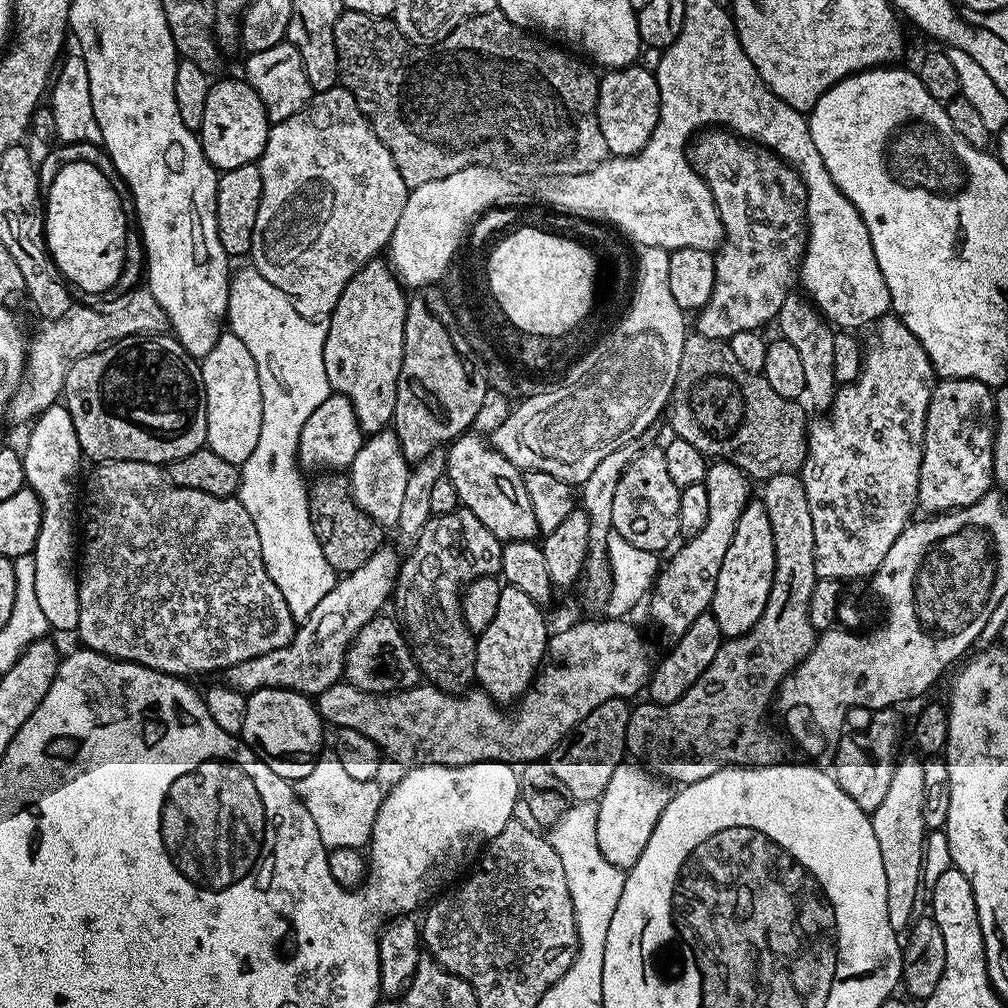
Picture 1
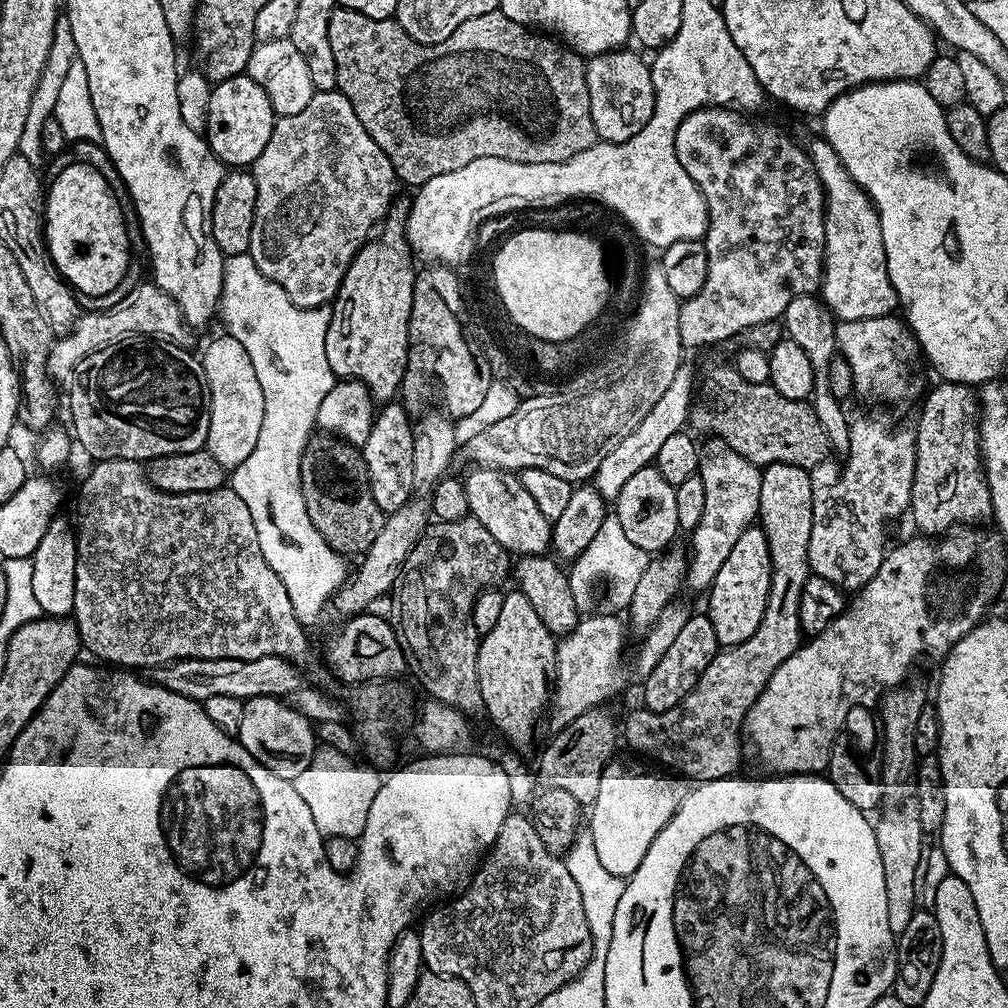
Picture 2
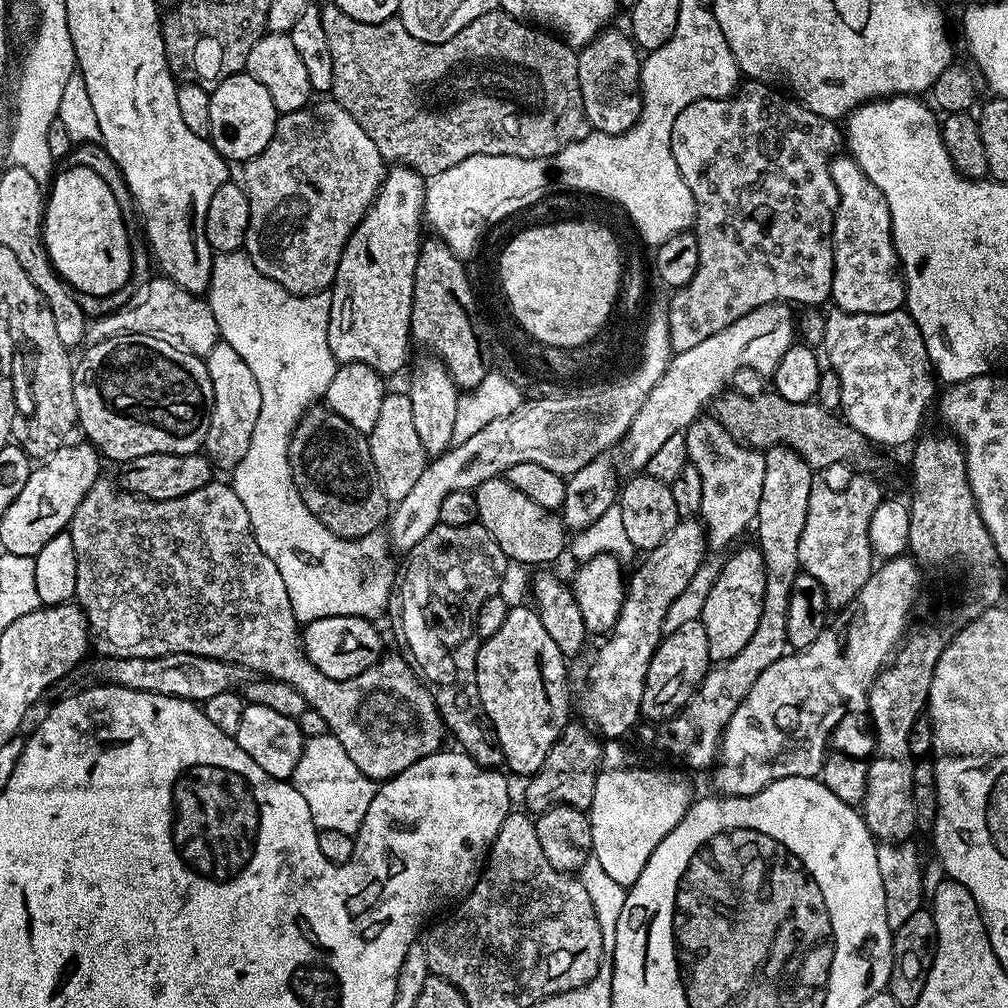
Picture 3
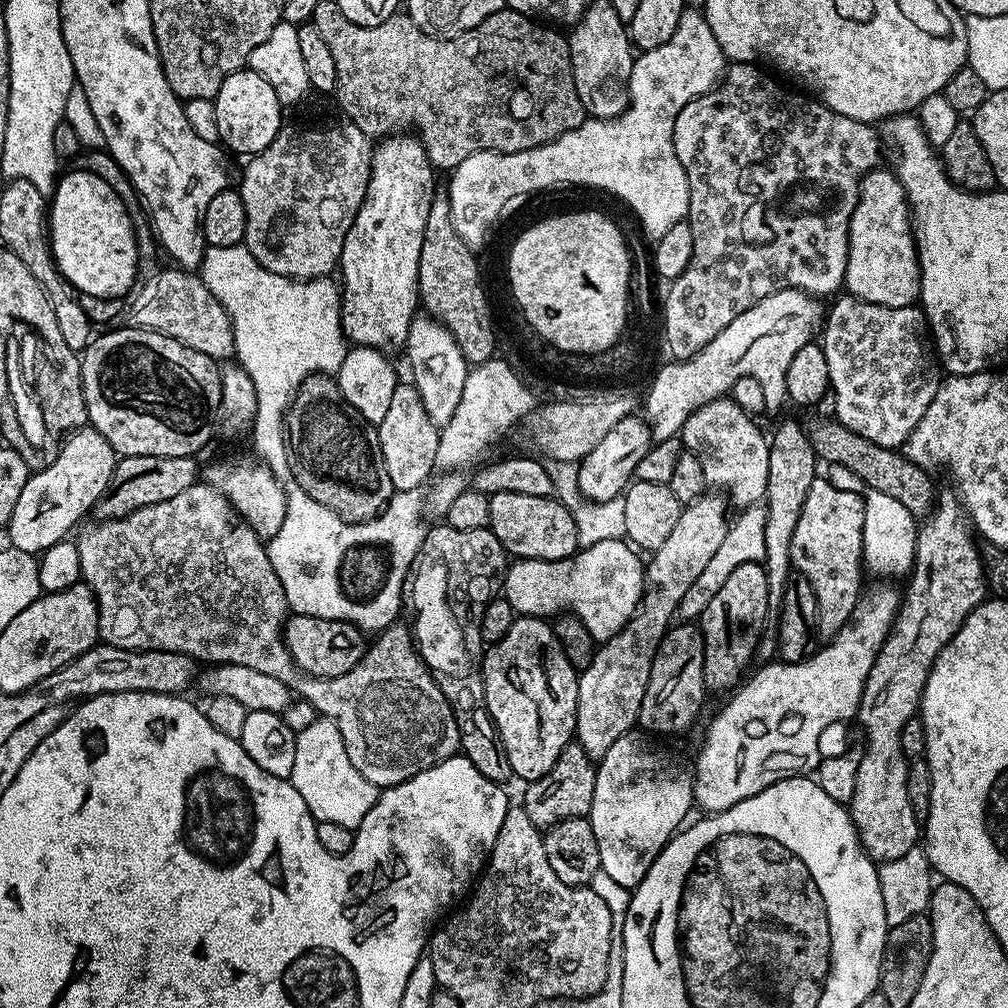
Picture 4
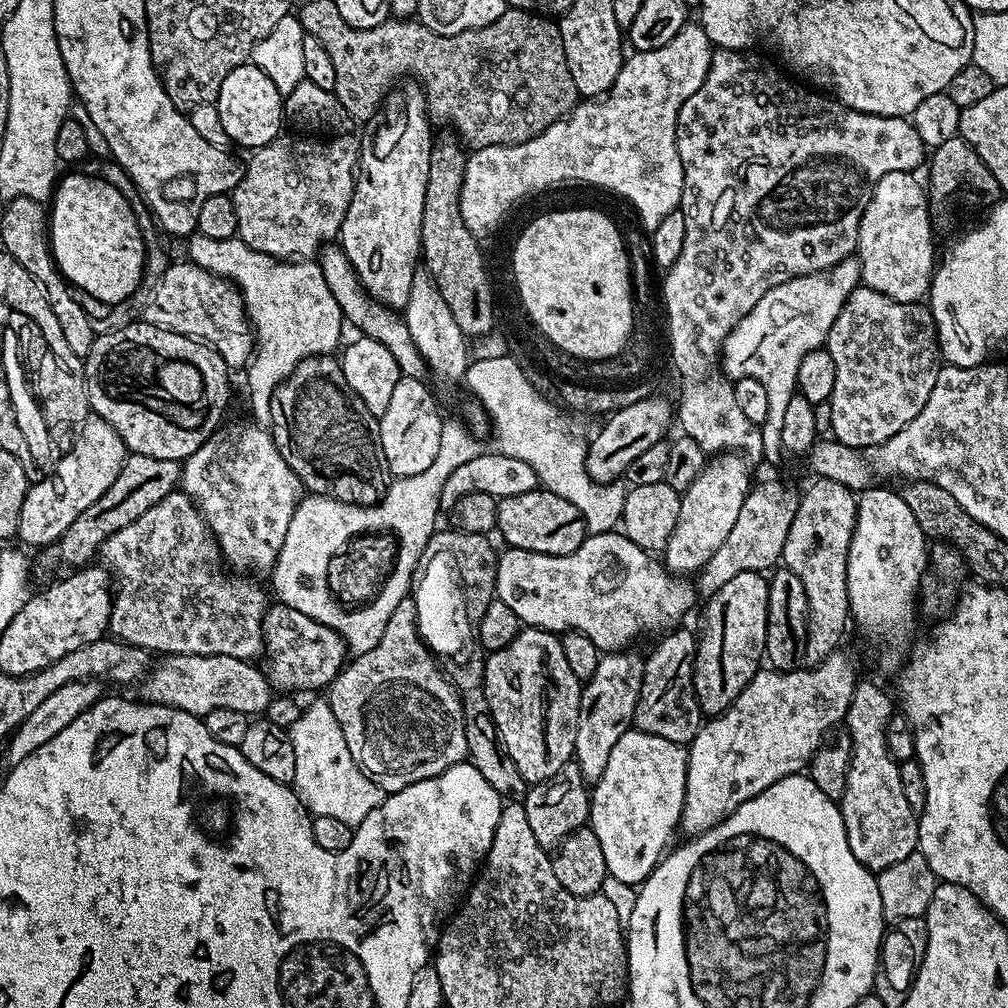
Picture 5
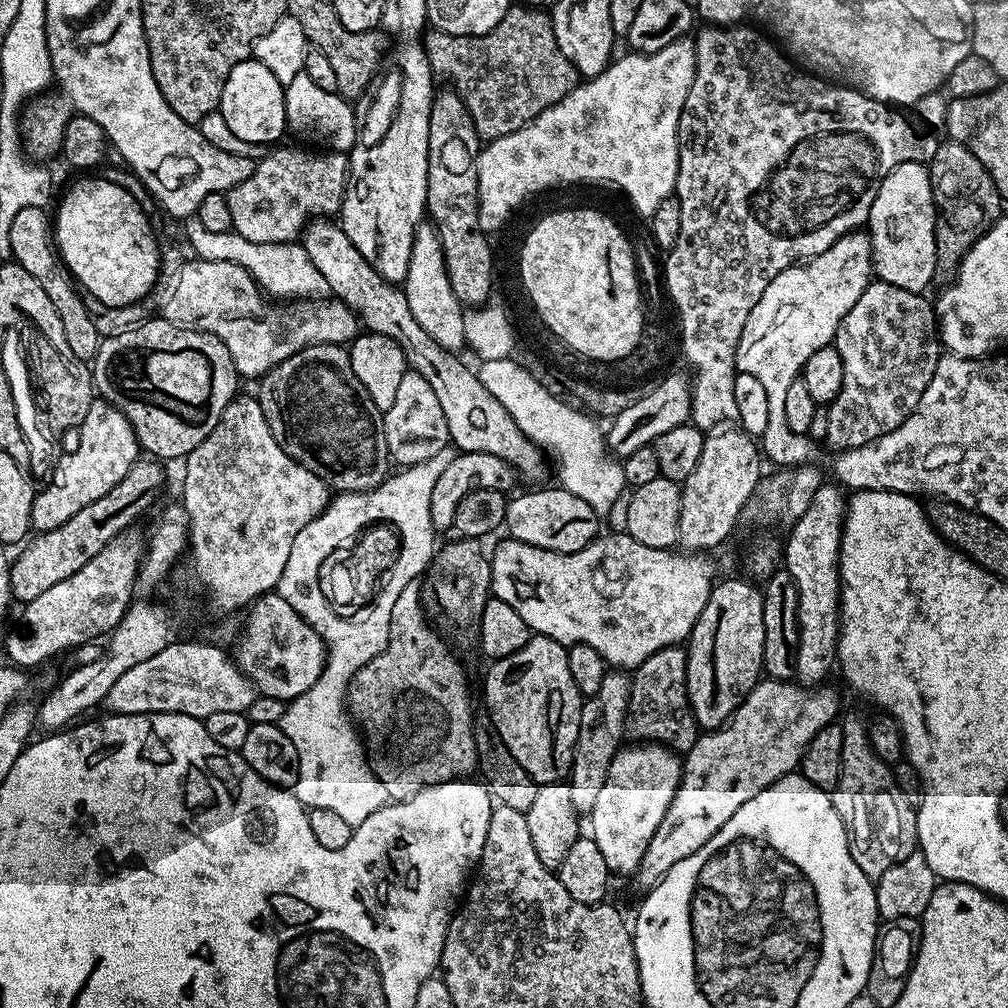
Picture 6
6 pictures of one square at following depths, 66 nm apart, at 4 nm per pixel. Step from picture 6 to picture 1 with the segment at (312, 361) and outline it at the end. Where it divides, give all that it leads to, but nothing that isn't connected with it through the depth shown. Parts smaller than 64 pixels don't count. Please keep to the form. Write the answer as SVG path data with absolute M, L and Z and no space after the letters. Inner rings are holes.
M320 474L313 480L316 481L311 481L308 490L310 526L314 526L314 534L322 546L322 554L326 562L330 562L333 573L356 574L385 543L385 529L373 522L354 502L347 475Z

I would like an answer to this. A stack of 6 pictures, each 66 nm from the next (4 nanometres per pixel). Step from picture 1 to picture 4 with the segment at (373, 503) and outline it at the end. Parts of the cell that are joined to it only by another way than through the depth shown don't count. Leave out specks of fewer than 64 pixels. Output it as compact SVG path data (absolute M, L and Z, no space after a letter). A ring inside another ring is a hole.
M397 383L386 418L382 418L378 431L386 474L390 474L393 489L396 492L415 492L423 489L423 484L427 485L433 475L432 468L437 467L436 455L442 450L442 441L437 425L430 422L426 406L422 406L422 398L412 383Z

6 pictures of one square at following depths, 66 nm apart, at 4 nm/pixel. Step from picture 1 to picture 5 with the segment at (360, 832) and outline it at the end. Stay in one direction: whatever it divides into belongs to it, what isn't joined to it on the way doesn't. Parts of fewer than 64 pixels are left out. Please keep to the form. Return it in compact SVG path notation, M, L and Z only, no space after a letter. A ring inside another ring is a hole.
M320 698L312 705L305 707L291 728L288 737L294 746L294 778L292 784L294 791L300 798L300 803L308 809L312 816L325 816L326 818L339 818L341 822L350 825L361 824L374 810L382 799L382 793L372 777L365 776L364 771L356 765L350 750L346 746L346 738L342 738L342 726L338 726L338 718L334 718L334 710L330 710L327 699Z

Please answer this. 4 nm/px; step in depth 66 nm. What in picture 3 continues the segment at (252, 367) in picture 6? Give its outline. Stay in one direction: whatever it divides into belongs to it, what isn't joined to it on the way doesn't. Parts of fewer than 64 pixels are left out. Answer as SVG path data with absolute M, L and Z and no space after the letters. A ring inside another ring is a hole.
M152 278L141 284L136 289L134 298L130 298L126 306L114 310L114 314L95 317L88 326L87 343L97 344L124 334L146 334L162 338L187 352L193 352L195 356L207 357L222 340L220 327L214 320L207 299L186 291L173 280L159 279Z

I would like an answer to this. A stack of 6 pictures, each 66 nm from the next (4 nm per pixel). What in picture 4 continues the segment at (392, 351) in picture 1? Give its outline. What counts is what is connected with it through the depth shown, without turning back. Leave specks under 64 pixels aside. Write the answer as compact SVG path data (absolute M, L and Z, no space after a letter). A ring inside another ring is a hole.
M397 134L381 139L373 147L366 198L346 234L338 265L338 276L342 281L340 329L344 332L345 341L353 345L389 350L403 349L408 343L408 328L418 312L418 258L422 254L426 218L434 195L432 175L432 164L415 135Z

